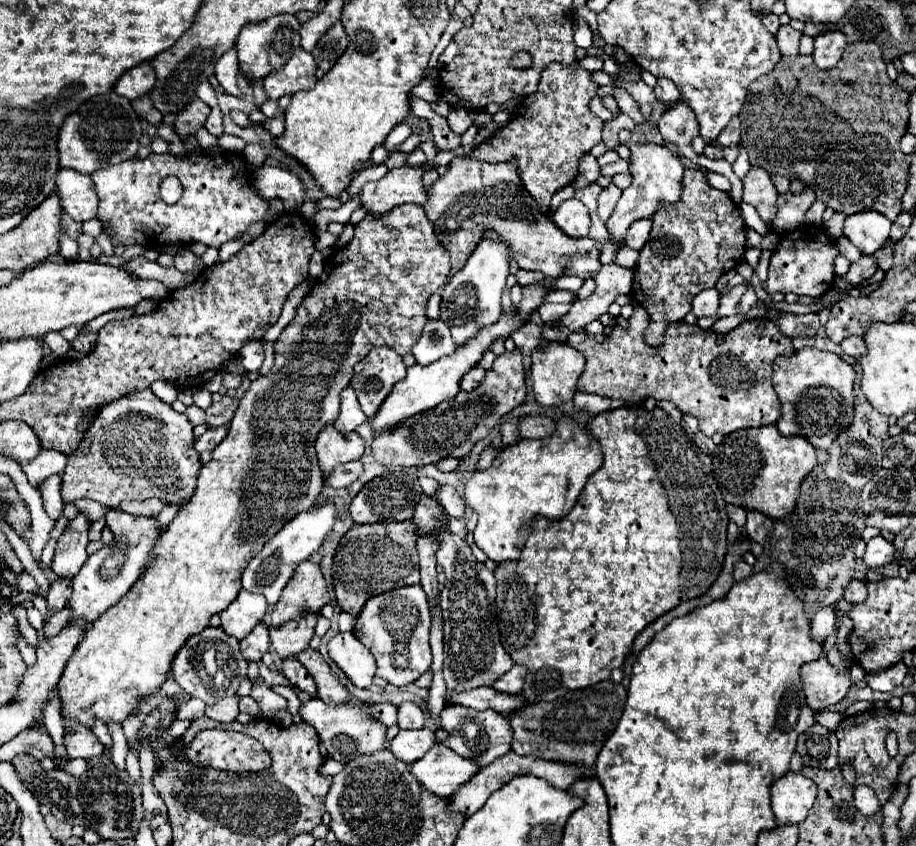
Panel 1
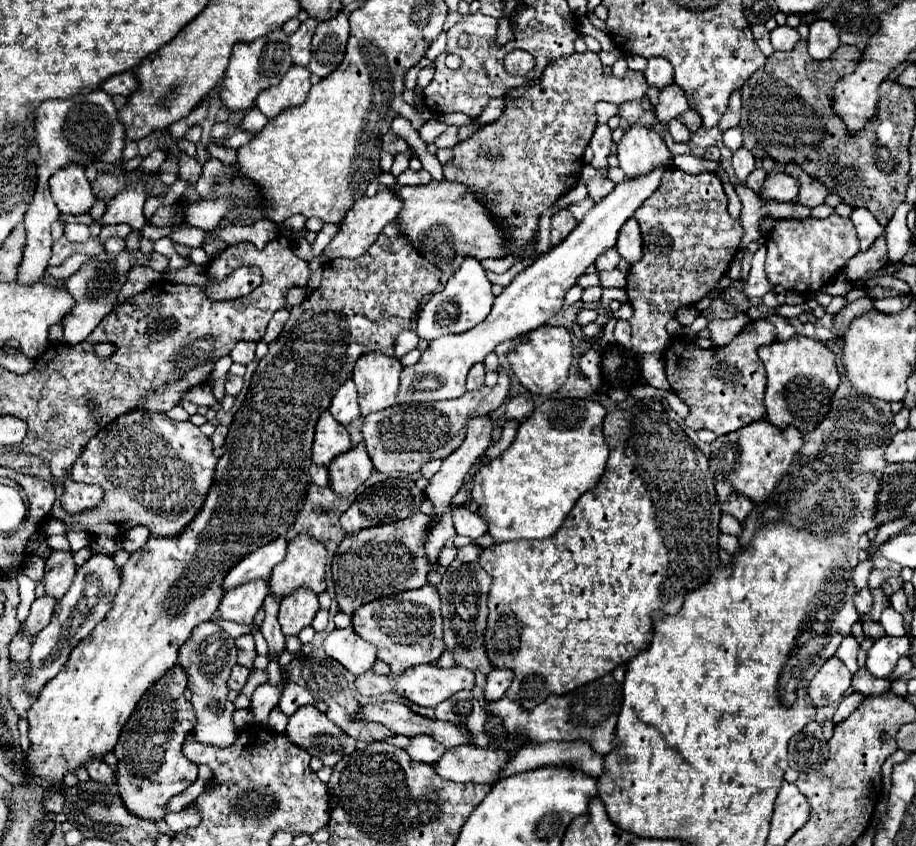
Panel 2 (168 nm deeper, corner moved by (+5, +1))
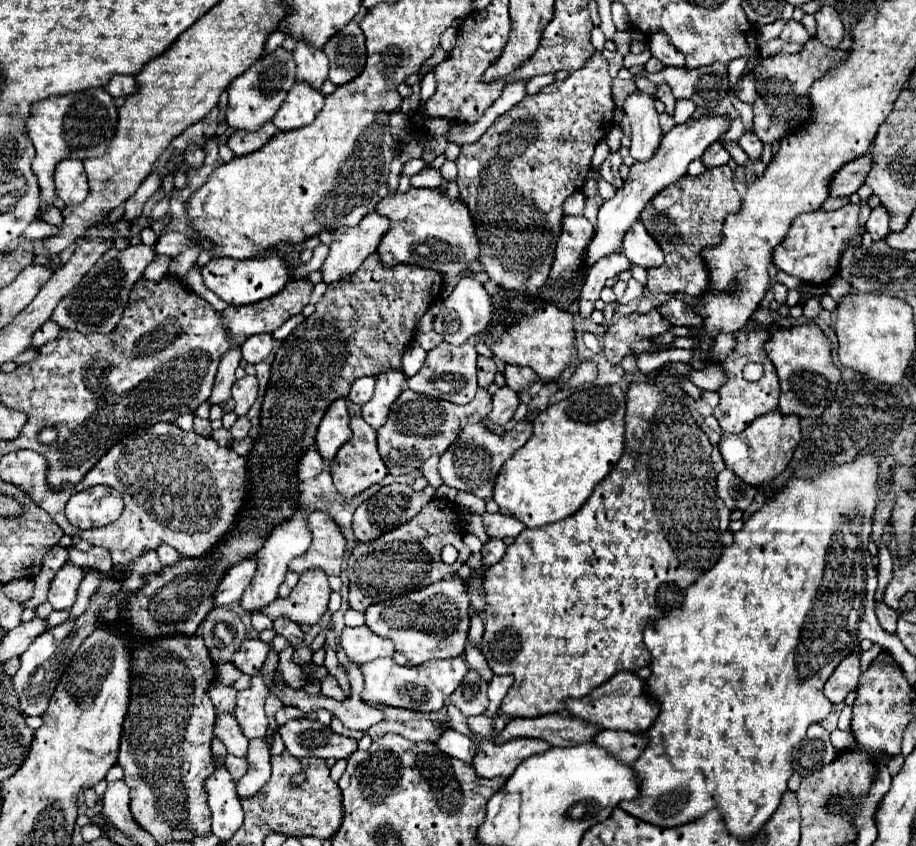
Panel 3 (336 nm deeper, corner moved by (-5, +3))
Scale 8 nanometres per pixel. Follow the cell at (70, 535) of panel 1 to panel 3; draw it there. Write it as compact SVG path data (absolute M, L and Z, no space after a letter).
M66 562L56 572L54 580L50 582L50 592L48 592L48 602L52 604L54 610L72 608L82 578L84 578L84 570L72 562Z

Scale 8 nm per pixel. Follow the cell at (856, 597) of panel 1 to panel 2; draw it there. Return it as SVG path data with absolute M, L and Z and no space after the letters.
M868 588L860 590L856 596L854 596L854 604L856 604L856 610L860 614L868 614L872 610L872 594Z

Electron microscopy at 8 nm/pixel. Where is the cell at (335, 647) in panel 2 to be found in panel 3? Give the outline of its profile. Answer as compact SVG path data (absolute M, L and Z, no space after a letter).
M366 626L344 628L344 632L340 636L340 646L346 652L348 660L356 662L356 664L366 664L376 658L388 658L396 652L394 642L374 634Z

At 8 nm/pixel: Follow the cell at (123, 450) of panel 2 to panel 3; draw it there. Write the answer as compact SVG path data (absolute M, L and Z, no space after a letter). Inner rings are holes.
M158 422L148 428L148 432L140 432L138 440L130 440L132 444L118 442L114 444L78 486L62 488L62 490L42 490L36 494L36 504L50 512L50 516L56 520L56 524L64 530L64 534L80 536L84 540L90 540L94 546L104 546L112 552L114 564L128 564L136 556L140 556L146 550L158 548L162 542L174 546L180 554L194 558L208 554L214 544L230 530L234 524L234 518L238 516L238 510L242 506L242 500L248 490L248 476L246 476L246 460L244 456L238 456L232 448L218 446L210 436L200 436L194 430L186 432L178 428L172 422ZM96 484L110 484L114 490L120 490L124 498L124 512L122 516L102 528L96 530L80 530L74 528L66 516L64 516L64 504L74 492L80 492L84 488L96 486Z

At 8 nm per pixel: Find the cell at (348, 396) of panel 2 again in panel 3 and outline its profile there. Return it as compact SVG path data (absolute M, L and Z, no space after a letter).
M358 378L358 382L354 382L354 386L350 388L348 400L350 400L352 404L364 406L364 404L372 398L372 392L374 392L374 380L376 380L376 378Z

